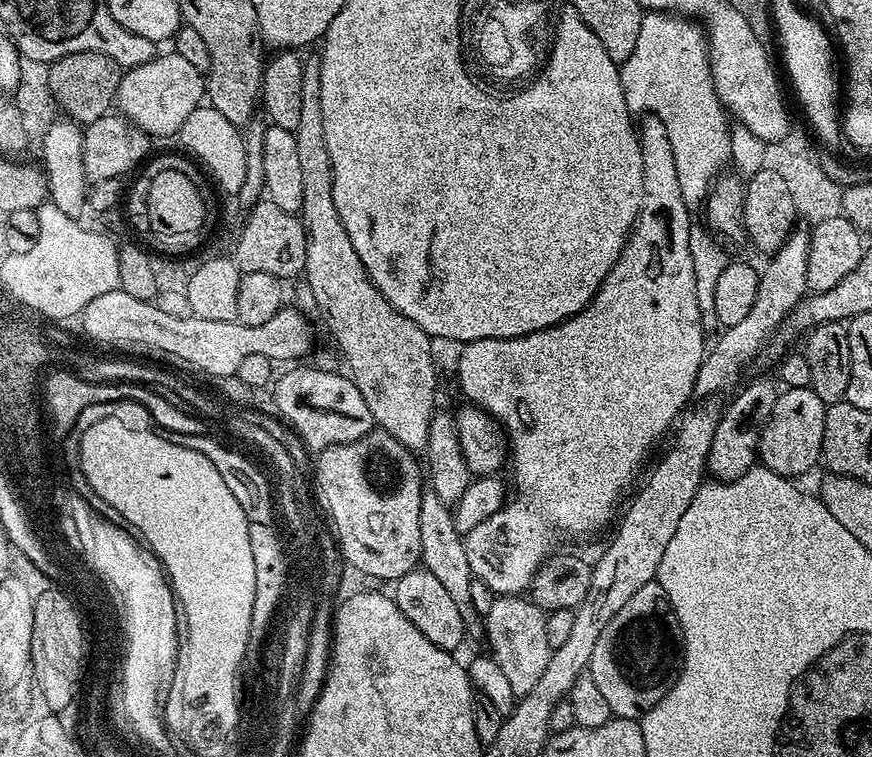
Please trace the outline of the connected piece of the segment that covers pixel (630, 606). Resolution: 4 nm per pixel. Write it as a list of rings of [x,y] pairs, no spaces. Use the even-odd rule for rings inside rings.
[[[655,582],[642,586],[642,590],[638,590],[638,594],[629,598],[626,606],[606,622],[594,646],[590,675],[594,686],[602,690],[602,698],[610,702],[613,717],[636,720],[672,689],[680,674],[682,652],[679,647],[664,644],[664,636],[670,635],[676,627],[676,616],[668,596]]]

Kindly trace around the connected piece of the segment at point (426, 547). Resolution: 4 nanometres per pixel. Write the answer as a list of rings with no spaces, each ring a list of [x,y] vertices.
[[[430,490],[425,491],[422,506],[418,510],[418,535],[422,538],[420,564],[426,570],[430,570],[434,578],[438,578],[438,583],[450,593],[450,598],[458,605],[465,633],[469,637],[483,637],[483,619],[478,614],[478,610],[474,610],[474,602],[470,602],[470,582],[474,577],[470,570],[470,558],[466,558],[464,536],[454,526],[451,509],[440,501],[438,494]]]

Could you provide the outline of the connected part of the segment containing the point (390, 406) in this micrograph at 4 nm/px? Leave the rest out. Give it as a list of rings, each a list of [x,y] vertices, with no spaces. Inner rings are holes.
[[[316,54],[304,60],[302,110],[295,133],[298,159],[302,165],[302,206],[298,215],[304,221],[306,234],[306,266],[303,275],[308,276],[306,287],[312,291],[315,311],[318,310],[324,315],[324,324],[332,331],[332,336],[348,363],[347,375],[354,382],[354,386],[358,386],[358,394],[366,398],[366,406],[370,410],[375,427],[391,434],[409,452],[423,453],[428,446],[428,427],[437,407],[436,360],[432,357],[434,340],[418,325],[410,322],[406,314],[394,310],[394,306],[390,306],[378,286],[374,286],[366,266],[362,266],[358,258],[358,250],[354,250],[354,242],[350,242],[350,234],[346,234],[346,226],[342,226],[342,218],[338,218],[338,209],[334,207],[330,150],[326,150],[326,129],[322,127],[322,70],[319,55]]]

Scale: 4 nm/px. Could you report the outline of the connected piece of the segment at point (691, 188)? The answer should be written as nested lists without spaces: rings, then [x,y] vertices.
[[[645,11],[642,30],[638,30],[638,42],[630,58],[619,65],[619,70],[628,111],[657,116],[662,126],[666,126],[666,138],[670,138],[670,150],[674,150],[674,167],[678,170],[678,187],[682,190],[682,198],[689,206],[703,205],[712,185],[725,171],[724,163],[727,165],[732,159],[730,117],[714,90],[708,61],[708,42],[703,27],[680,14]]]

